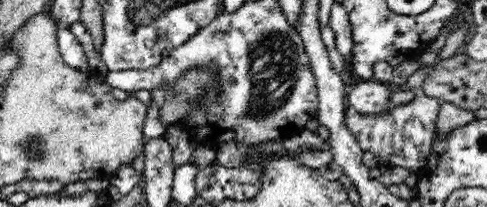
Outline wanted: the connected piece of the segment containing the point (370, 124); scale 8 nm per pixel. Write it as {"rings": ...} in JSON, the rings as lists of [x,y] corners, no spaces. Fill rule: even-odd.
{"rings":[[[418,93],[409,104],[400,104],[386,114],[360,114],[349,111],[344,125],[354,135],[364,154],[370,151],[387,167],[402,167],[415,172],[426,164],[427,152],[435,137],[440,100]]]}

